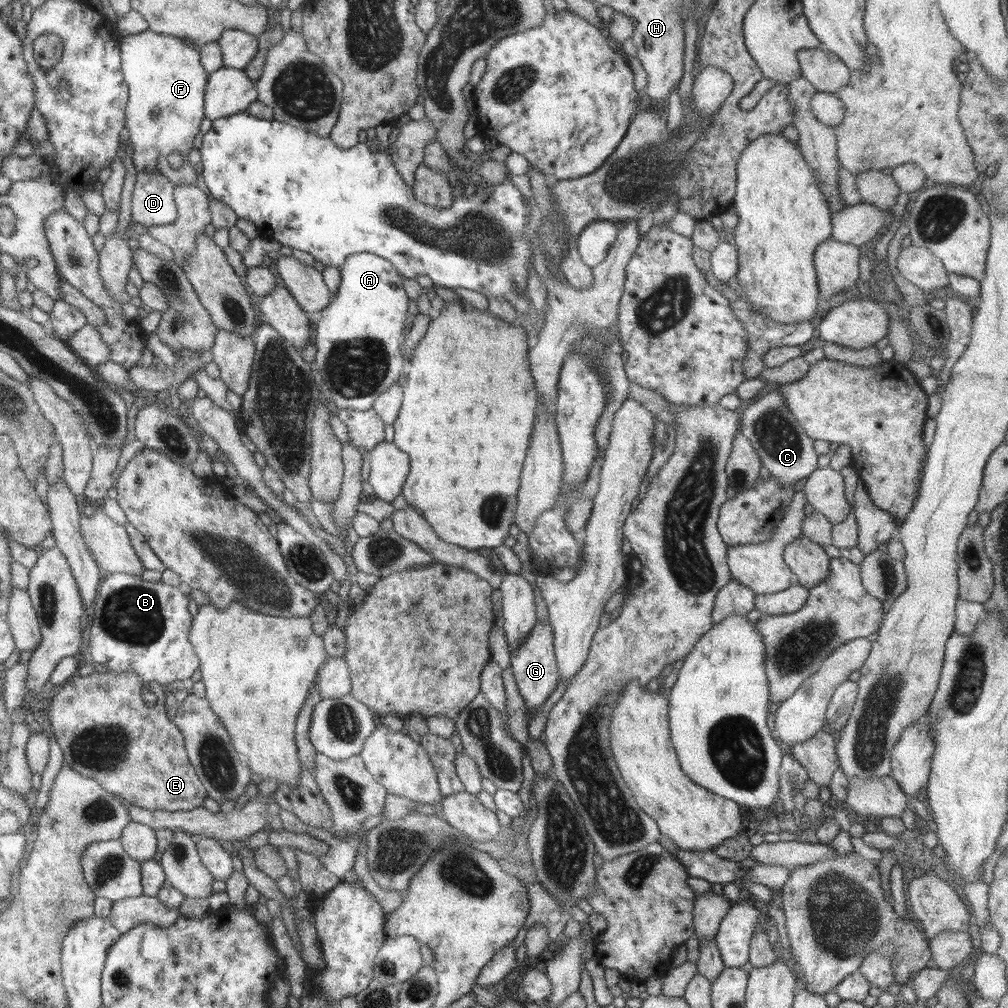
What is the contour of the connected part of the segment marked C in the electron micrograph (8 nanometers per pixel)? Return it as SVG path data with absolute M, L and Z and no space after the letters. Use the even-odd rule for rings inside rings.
M778 389L762 396L742 410L739 432L751 442L760 462L781 484L781 487L807 478L818 468L819 456L813 445L815 440L804 432Z

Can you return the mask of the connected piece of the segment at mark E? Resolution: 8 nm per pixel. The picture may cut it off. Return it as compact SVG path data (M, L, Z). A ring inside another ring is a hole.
M94 670L90 676L69 679L55 696L48 709L48 722L54 731L58 746L62 749L64 764L78 774L96 780L104 790L124 803L135 804L150 810L192 810L201 806L207 798L201 780L190 764L182 731L170 721L164 702L164 686L148 683L148 689L158 700L147 706L142 699L144 681L134 671L114 672Z

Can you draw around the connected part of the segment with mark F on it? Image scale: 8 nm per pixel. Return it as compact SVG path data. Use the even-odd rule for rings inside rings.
M150 29L121 38L121 71L129 88L125 108L125 127L128 128L128 143L131 145L132 162L138 173L156 171L158 156L179 152L188 156L193 149L194 138L205 118L205 88L209 74L200 62L199 52L186 45L176 36L158 34Z

